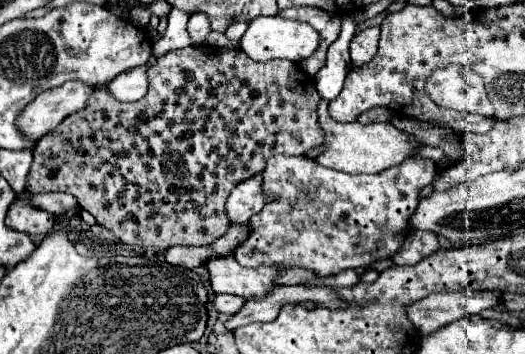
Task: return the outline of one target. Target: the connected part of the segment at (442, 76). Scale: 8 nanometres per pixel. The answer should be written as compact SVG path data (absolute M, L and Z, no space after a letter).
M436 67L426 79L426 93L440 107L482 116L495 114L494 107L486 95L482 77L468 67Z

